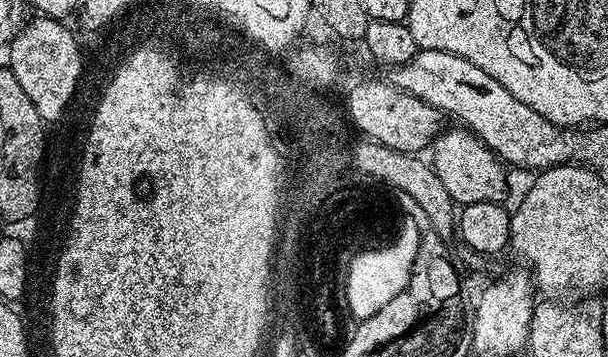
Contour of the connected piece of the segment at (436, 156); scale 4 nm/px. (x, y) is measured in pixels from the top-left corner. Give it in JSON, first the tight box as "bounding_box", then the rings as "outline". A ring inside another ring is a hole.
{"bounding_box":[430,125,508,204],"outline":[[[456,125],[453,131],[441,130],[432,140],[430,162],[438,173],[438,181],[446,185],[453,204],[465,203],[504,203],[508,191],[508,179],[504,176],[505,164],[484,144],[483,141],[463,126]]]}

